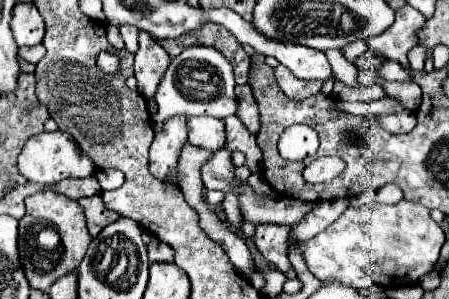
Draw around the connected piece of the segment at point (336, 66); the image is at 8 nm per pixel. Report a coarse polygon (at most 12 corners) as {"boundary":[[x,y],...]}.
{"boundary":[[327,50],[335,78],[351,88],[357,82],[357,66],[341,50]]}

